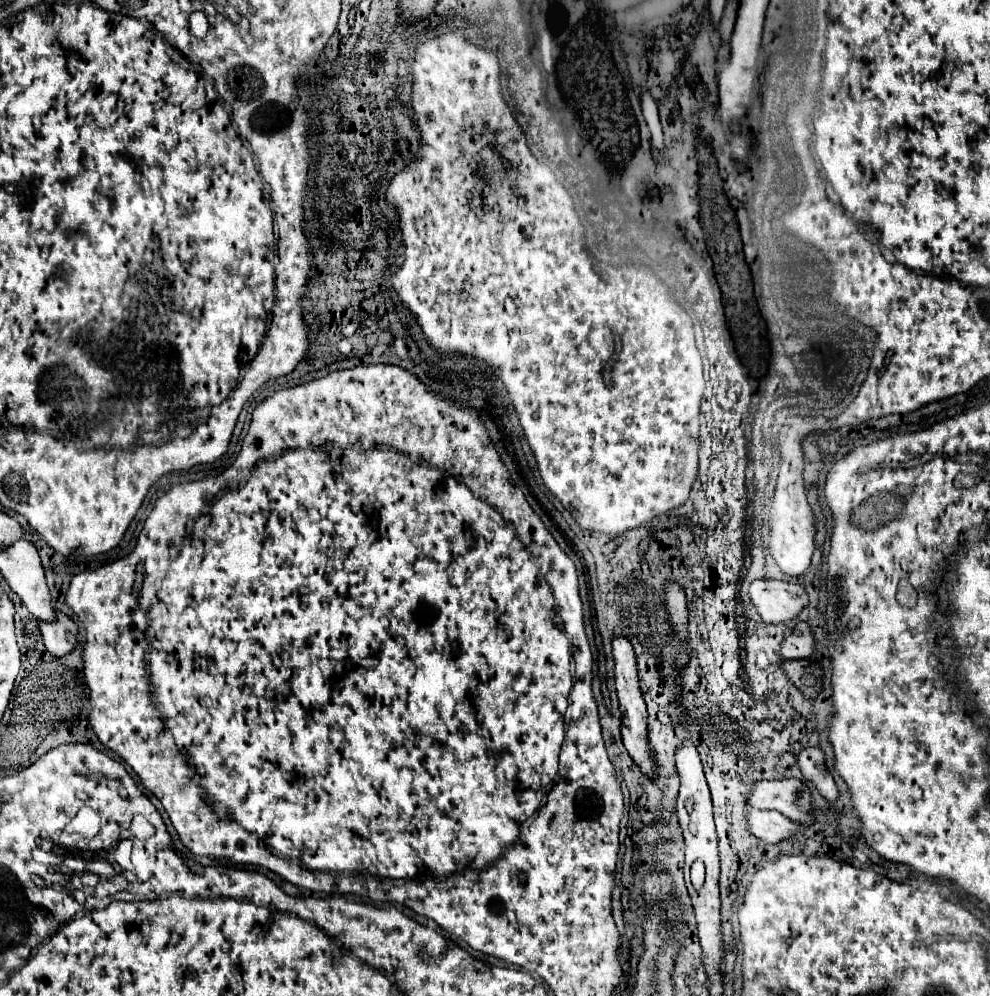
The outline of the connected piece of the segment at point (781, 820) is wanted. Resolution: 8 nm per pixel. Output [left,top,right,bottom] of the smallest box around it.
[745,804,799,844]

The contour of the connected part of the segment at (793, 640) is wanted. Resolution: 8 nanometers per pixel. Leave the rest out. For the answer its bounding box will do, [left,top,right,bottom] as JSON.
[779,622,813,658]

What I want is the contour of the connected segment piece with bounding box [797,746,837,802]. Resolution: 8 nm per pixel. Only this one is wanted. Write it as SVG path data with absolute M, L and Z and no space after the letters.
M817 746L803 748L801 754L797 756L797 764L799 764L805 780L813 782L813 786L819 790L819 794L825 800L833 802L837 798L837 786L833 782L833 776L825 768L825 756L823 756L821 748L817 748Z

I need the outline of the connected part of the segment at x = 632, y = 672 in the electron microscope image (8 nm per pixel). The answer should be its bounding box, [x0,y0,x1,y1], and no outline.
[613,634,655,776]

